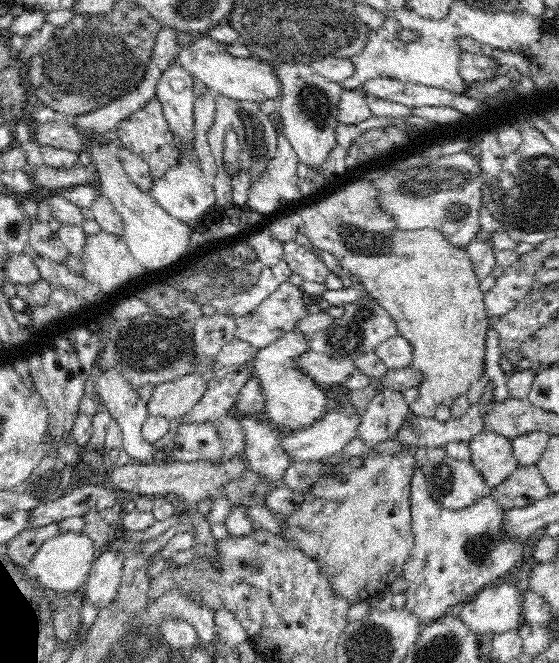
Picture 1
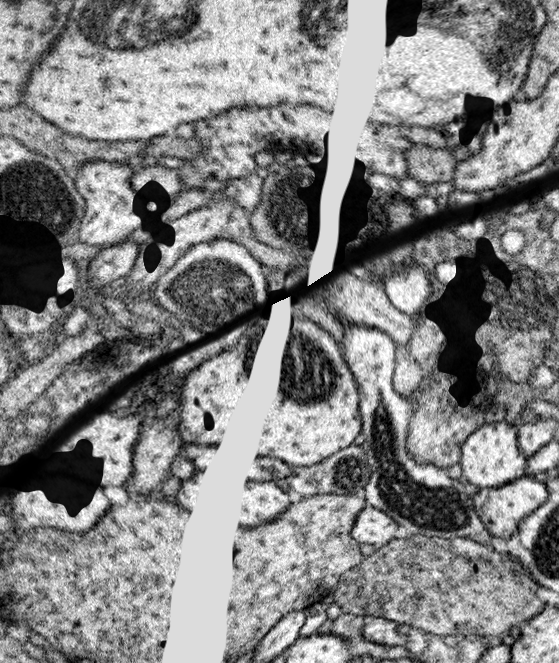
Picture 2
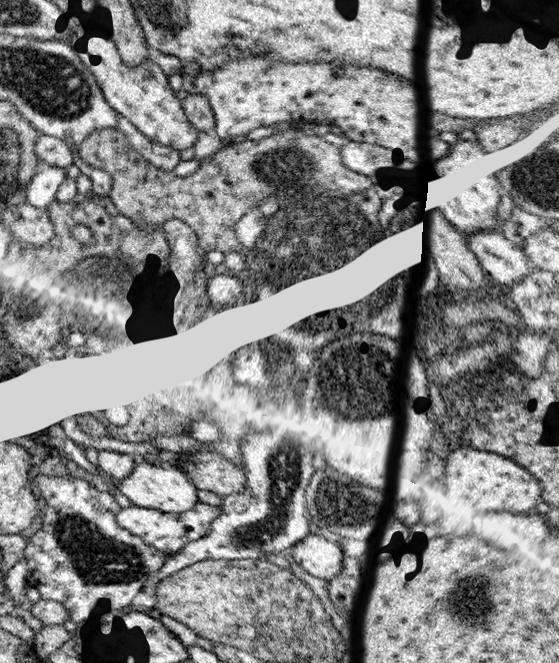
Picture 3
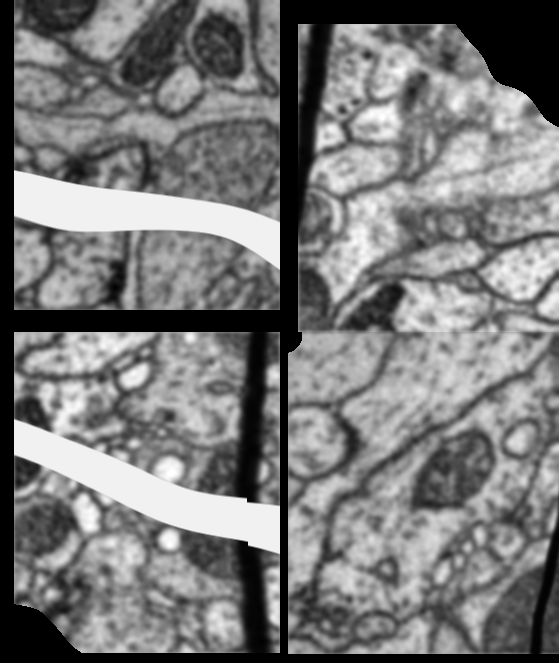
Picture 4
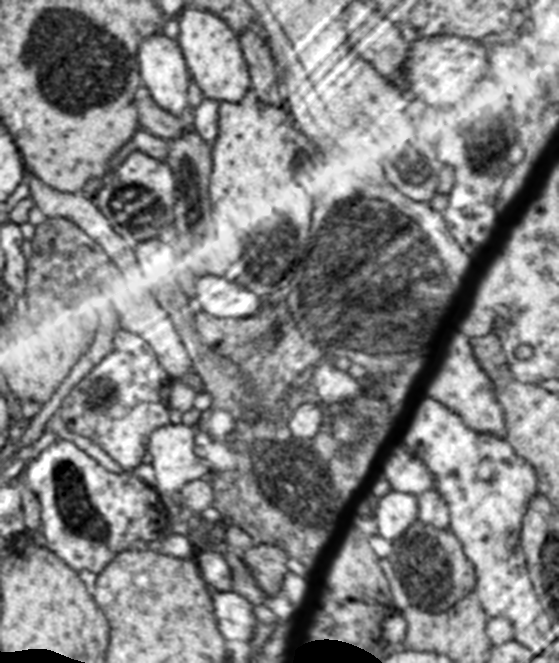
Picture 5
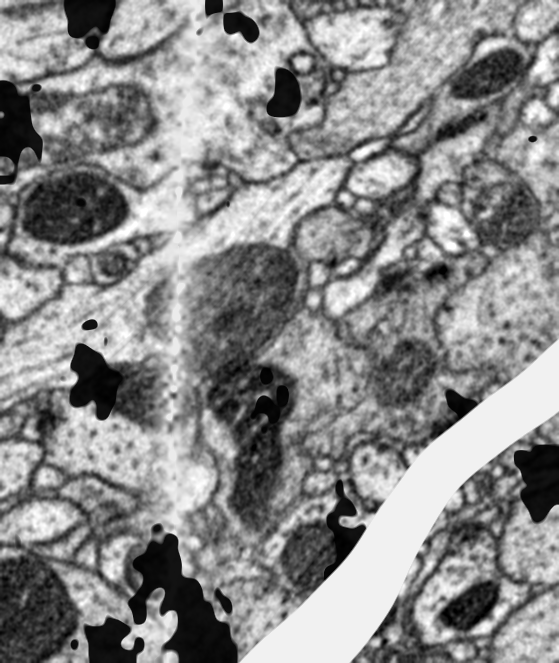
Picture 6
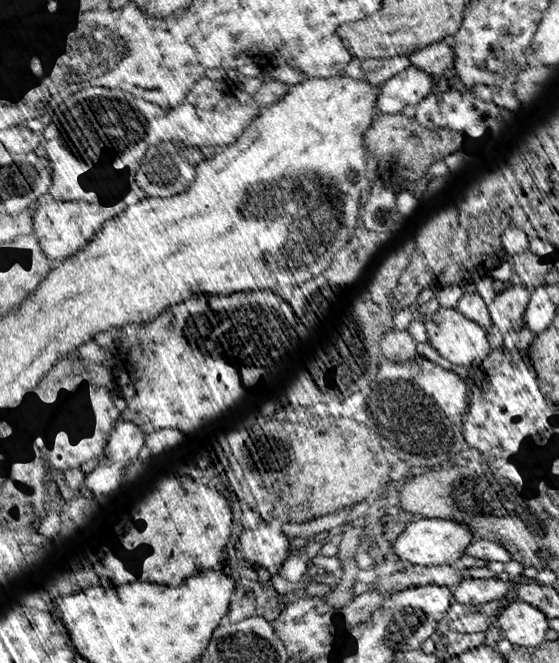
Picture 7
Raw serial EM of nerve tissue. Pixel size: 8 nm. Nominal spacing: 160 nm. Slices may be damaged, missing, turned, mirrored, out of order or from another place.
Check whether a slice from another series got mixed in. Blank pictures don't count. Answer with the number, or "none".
1

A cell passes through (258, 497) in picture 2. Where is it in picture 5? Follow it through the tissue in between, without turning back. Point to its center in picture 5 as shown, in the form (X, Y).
(140, 202)

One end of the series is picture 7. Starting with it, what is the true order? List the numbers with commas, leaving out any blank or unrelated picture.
7, 6, 5, 4, 3, 2

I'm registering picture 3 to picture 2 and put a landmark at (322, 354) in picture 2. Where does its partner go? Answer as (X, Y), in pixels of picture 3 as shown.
(330, 358)

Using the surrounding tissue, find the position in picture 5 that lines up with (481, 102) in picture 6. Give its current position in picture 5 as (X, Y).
(538, 575)

